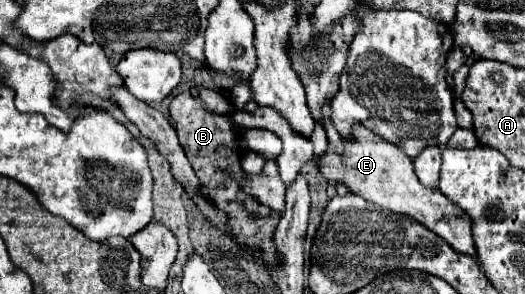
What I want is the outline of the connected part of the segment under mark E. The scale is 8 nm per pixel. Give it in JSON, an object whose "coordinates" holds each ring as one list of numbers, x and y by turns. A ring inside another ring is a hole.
{"coordinates":[[357,126,355,140,345,142,345,150,345,156,337,156,329,146,327,154,319,162,319,170,329,182,341,182,353,194,363,196,367,202,417,220,419,224,441,236,455,252,477,258,477,248,471,236,471,220,467,218,467,214,459,206,449,202,437,188,429,190,421,186,411,160,401,152,399,146,385,142,365,126]]}

